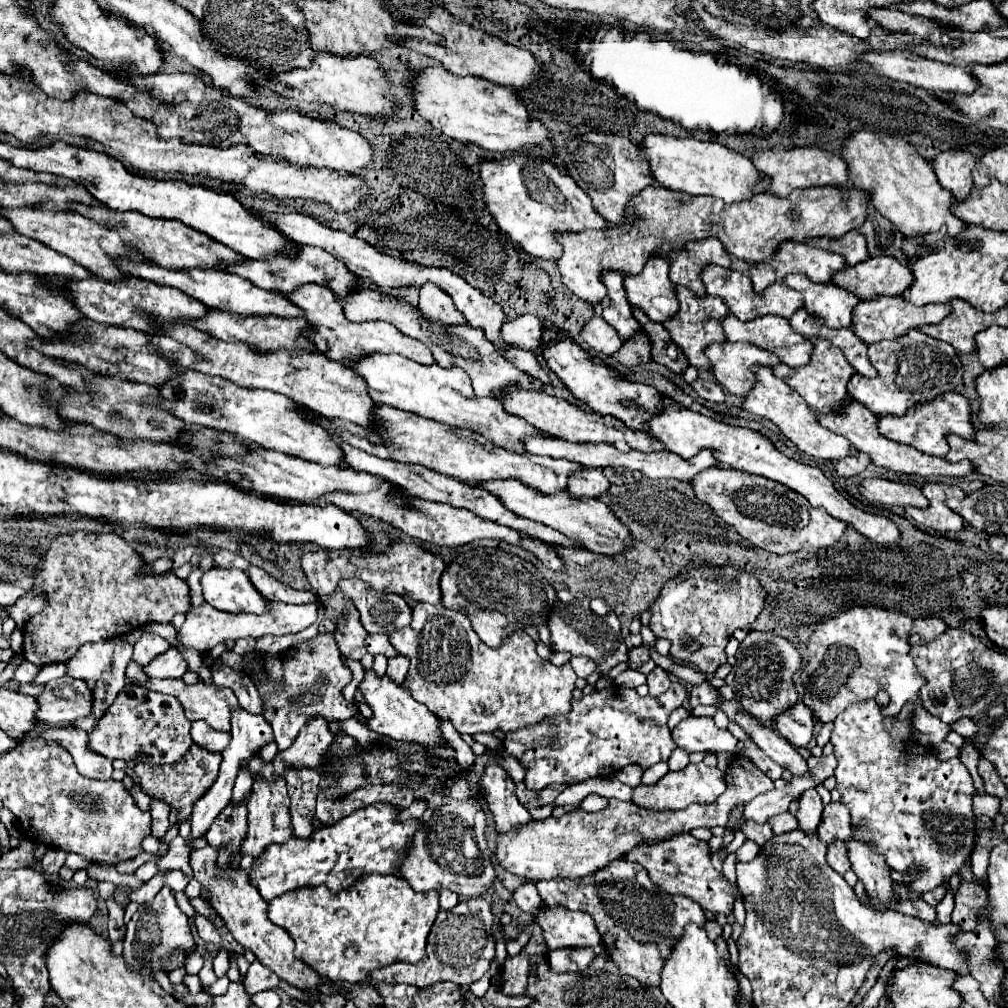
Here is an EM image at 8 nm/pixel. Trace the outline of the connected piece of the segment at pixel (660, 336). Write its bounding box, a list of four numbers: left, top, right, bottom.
[634,309,688,373]

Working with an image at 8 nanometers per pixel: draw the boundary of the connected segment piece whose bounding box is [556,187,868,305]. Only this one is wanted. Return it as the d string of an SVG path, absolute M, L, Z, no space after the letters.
M646 187L630 201L628 209L636 209L636 219L630 225L610 225L604 231L556 235L564 247L564 255L558 259L562 281L574 295L590 305L600 303L608 295L602 281L604 271L612 269L636 275L644 269L648 257L684 249L688 241L718 237L734 257L748 263L762 263L774 257L778 245L784 241L806 241L808 237L838 239L864 223L868 215L868 195L856 187L810 187L796 189L790 197L760 193L748 201L728 205L716 197L692 197L674 189Z

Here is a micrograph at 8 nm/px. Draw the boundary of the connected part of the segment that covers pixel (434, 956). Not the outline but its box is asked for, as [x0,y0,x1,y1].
[370,899,496,989]

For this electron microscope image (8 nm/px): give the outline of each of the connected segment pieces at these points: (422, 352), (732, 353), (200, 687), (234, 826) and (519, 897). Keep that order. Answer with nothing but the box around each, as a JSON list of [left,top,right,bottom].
[[288,285,434,365],[706,343,780,397],[146,679,240,733],[206,761,252,855],[514,883,546,915]]

